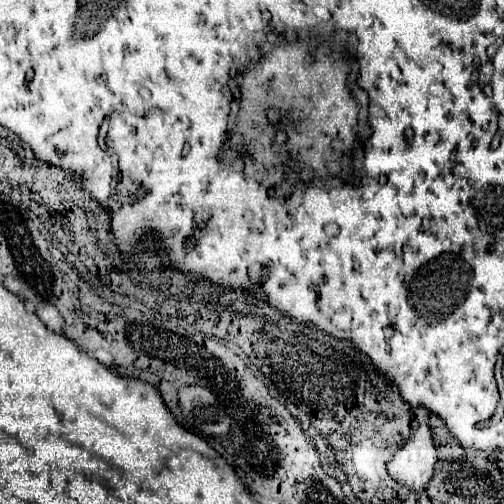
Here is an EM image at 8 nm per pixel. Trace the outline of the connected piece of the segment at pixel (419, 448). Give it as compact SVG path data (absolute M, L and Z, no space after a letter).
M428 424L416 426L404 446L388 462L388 472L402 486L420 492L432 478L434 464L438 460L434 436Z

